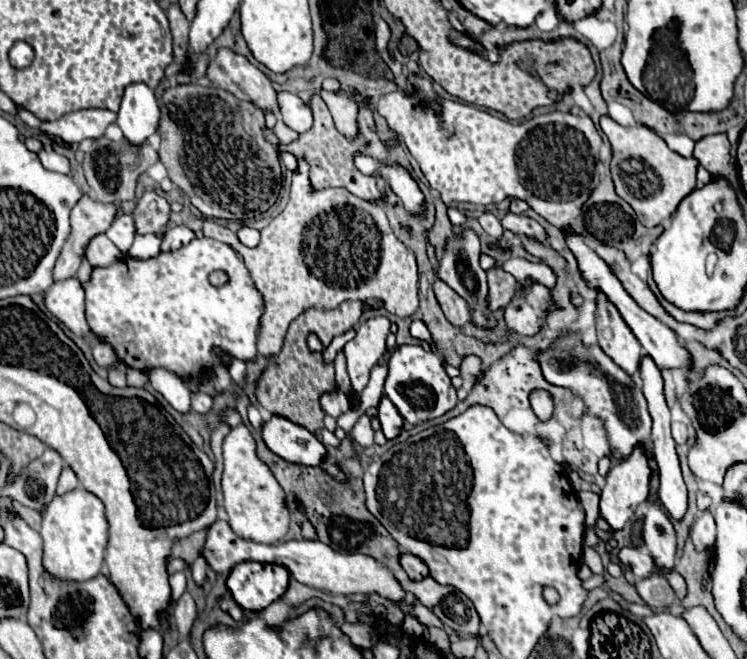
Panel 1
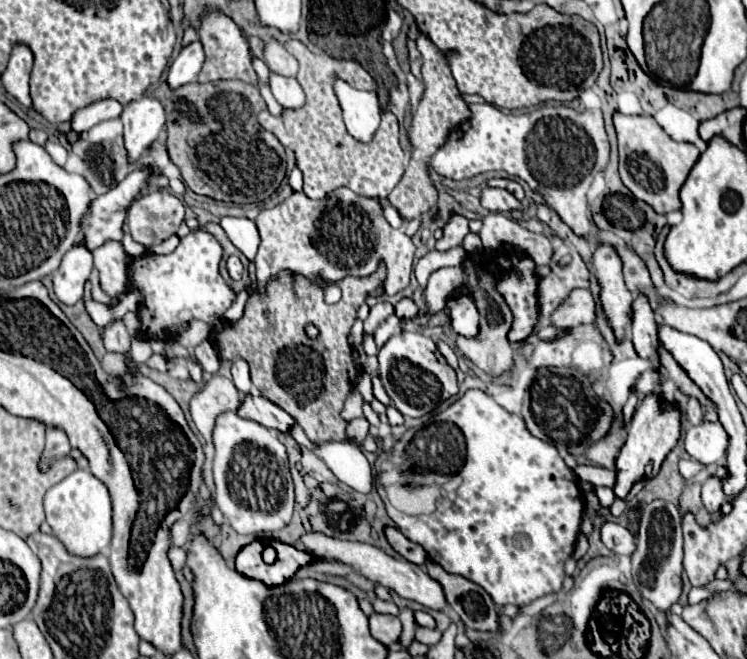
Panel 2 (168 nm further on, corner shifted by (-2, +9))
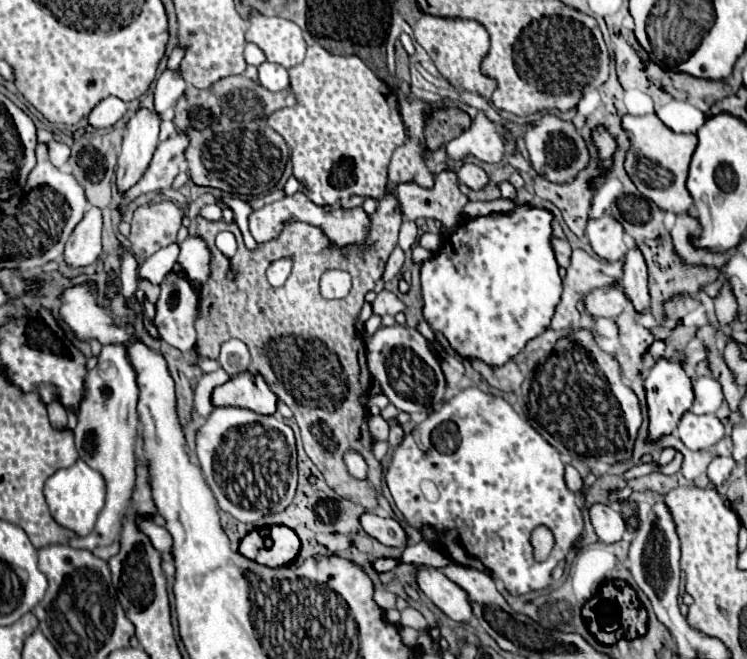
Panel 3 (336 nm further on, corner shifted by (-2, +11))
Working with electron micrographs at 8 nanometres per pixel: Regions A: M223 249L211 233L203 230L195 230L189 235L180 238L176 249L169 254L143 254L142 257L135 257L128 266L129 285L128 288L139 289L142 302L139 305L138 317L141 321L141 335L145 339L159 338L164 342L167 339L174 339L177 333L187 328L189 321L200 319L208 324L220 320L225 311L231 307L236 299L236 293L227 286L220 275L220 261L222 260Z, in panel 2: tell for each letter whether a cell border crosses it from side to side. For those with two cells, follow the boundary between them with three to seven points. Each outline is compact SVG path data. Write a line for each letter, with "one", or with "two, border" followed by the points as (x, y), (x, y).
A: one

